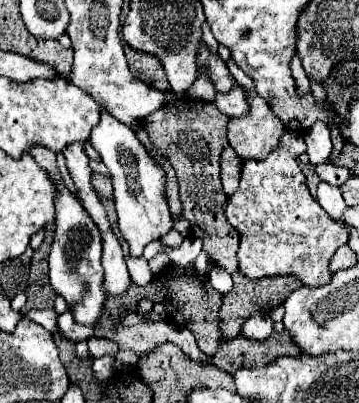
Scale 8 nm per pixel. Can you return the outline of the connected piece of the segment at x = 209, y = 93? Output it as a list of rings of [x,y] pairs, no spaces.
[[[199,73],[199,77],[195,79],[195,83],[191,85],[191,97],[193,99],[205,99],[205,101],[215,101],[217,97],[217,89],[215,85],[211,85],[207,73]]]

